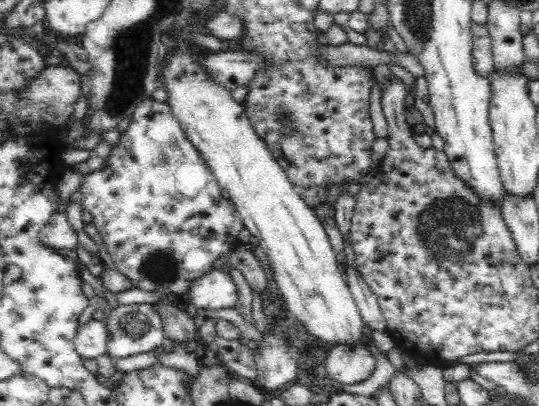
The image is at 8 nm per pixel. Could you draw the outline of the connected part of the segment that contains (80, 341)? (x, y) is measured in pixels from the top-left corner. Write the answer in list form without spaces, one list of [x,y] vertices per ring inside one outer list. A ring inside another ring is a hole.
[[[91,319],[76,331],[73,345],[83,359],[95,359],[106,354],[108,329],[103,321]]]

